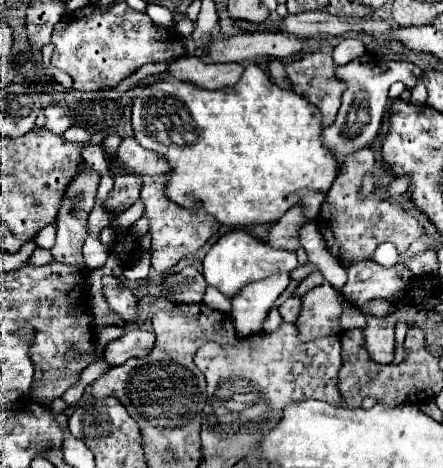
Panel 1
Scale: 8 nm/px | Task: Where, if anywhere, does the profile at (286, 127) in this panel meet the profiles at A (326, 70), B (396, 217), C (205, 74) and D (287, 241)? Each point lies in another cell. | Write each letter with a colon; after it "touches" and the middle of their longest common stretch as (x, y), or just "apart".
A: touches (313, 104)
B: touches (337, 175)
C: touches (208, 89)
D: touches (293, 208)

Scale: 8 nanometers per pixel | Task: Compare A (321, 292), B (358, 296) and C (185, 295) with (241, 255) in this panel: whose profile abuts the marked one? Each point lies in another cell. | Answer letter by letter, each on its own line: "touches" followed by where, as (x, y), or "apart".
A: apart
B: apart
C: touches (204, 278)

